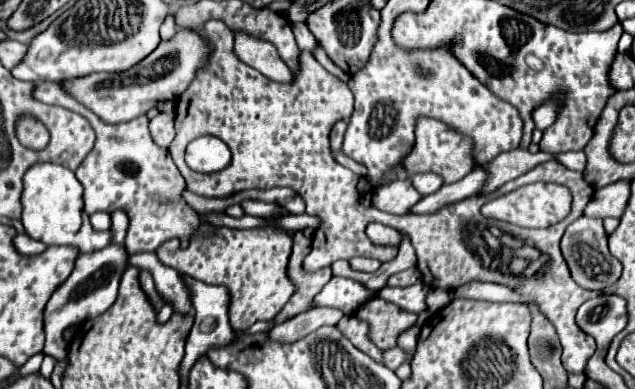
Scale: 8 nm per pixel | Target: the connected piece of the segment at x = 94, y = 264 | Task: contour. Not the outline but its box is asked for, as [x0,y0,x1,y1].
[45,243,129,359]

